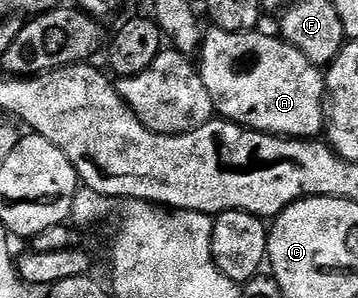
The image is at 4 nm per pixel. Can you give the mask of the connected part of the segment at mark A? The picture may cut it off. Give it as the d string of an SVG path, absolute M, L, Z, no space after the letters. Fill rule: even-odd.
M211 29L204 34L202 44L197 52L197 70L201 81L205 81L205 89L209 89L209 97L213 97L213 105L216 112L222 118L229 120L231 123L240 123L242 127L248 127L251 131L264 131L267 135L286 135L289 139L315 139L322 136L325 131L325 75L320 68L305 57L293 45L289 45L282 37L276 37L274 34L262 35L262 30L256 29L246 31L245 33L229 33L218 29Z

